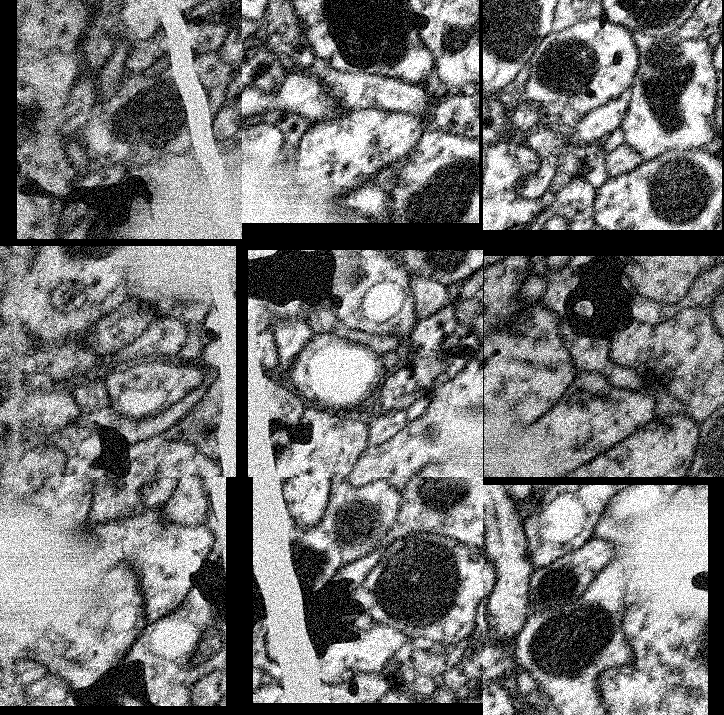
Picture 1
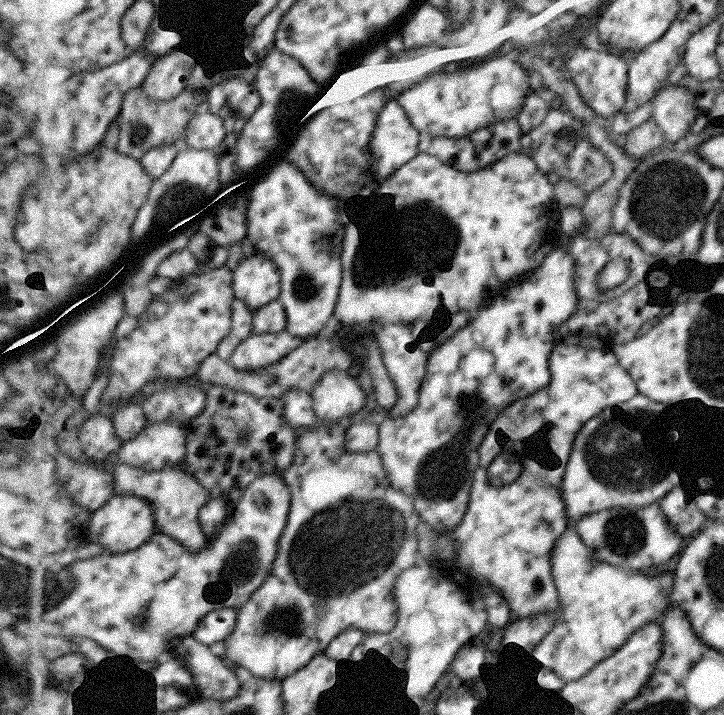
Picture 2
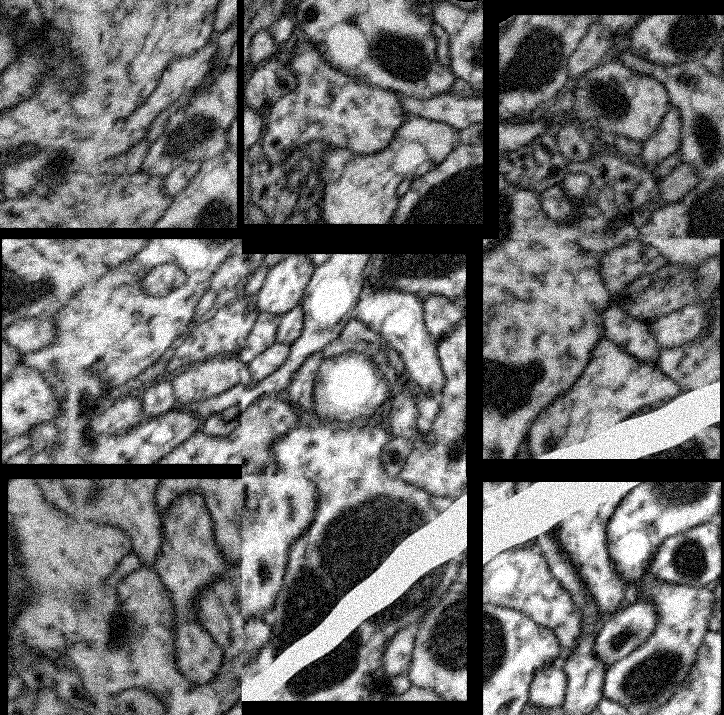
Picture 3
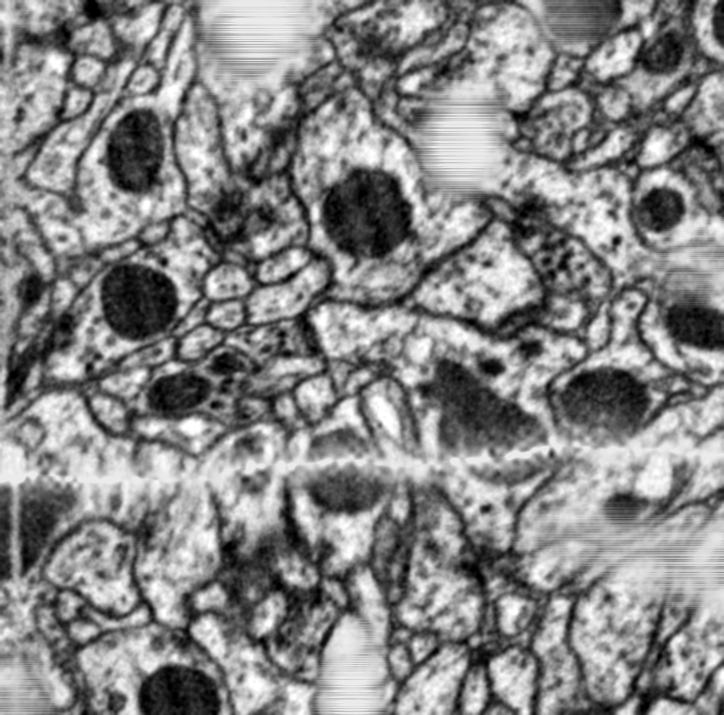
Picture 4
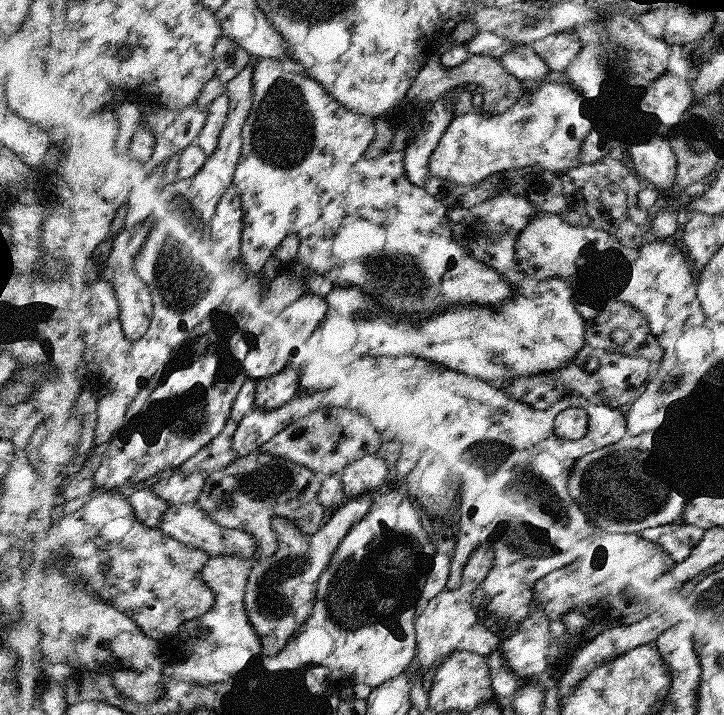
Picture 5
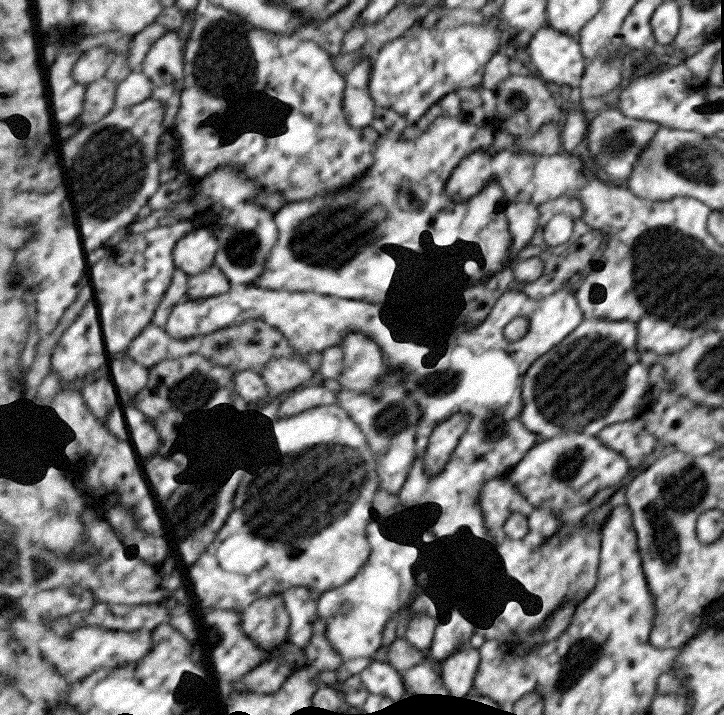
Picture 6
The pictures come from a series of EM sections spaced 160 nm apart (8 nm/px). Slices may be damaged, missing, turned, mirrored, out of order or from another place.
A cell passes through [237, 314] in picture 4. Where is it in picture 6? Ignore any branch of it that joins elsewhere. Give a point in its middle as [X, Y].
[215, 283]

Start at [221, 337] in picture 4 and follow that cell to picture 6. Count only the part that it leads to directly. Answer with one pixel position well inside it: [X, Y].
[470, 371]

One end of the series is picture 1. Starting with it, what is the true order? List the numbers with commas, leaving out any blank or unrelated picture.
1, 3, 2, 6, 5, 4

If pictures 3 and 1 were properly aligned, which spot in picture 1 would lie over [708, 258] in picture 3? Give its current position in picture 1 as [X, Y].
[684, 273]

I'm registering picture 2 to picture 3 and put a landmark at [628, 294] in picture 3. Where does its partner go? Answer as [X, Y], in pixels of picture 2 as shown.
[586, 307]

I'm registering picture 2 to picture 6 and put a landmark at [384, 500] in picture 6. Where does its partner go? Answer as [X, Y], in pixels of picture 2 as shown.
[428, 554]

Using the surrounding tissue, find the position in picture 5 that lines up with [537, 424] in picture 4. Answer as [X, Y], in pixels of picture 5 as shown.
[567, 494]

